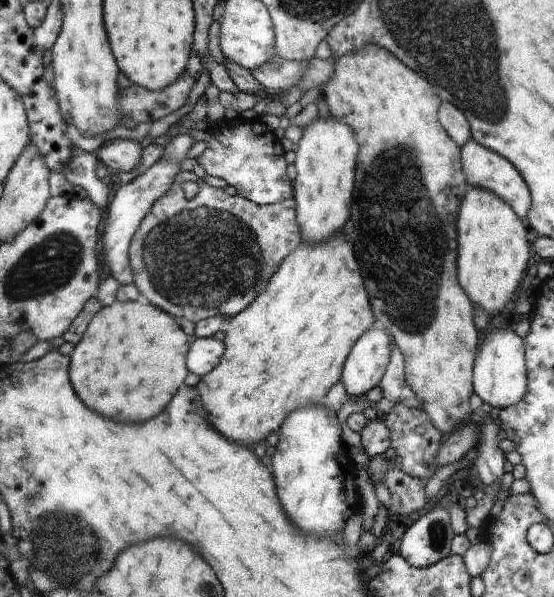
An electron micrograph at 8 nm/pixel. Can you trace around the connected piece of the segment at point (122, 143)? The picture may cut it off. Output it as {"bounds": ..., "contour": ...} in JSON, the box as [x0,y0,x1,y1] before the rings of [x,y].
{"bounds":[97,139,144,172],"contour":[[[115,139],[100,147],[97,149],[97,158],[109,171],[113,172],[135,170],[139,166],[141,155],[144,152],[142,143],[129,139]]]}

